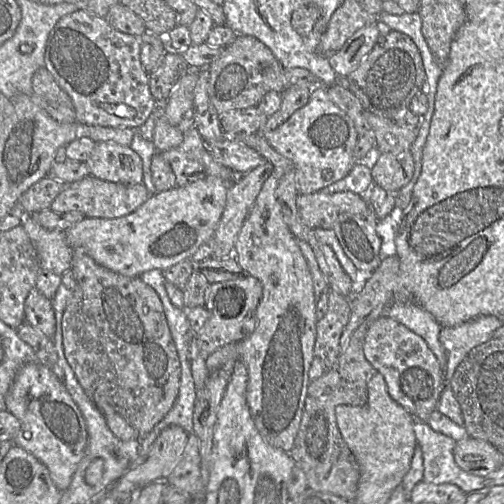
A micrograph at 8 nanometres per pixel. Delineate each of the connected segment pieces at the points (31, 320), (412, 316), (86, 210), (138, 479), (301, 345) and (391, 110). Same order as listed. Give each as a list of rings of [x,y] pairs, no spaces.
[[[35,288],[29,292],[25,299],[24,316],[29,325],[52,339],[55,333],[56,320],[51,300],[44,297]]]
[[[394,302],[385,309],[384,315],[403,324],[412,332],[422,337],[444,370],[447,357],[445,349],[439,340],[442,326],[428,311],[415,302]]]
[[[87,175],[81,180],[64,184],[63,191],[55,198],[49,209],[57,213],[76,211],[82,213],[86,218],[114,219],[134,212],[149,197],[143,183],[120,184]]]
[[[179,426],[164,429],[154,441],[144,461],[131,467],[114,486],[119,491],[142,489],[157,479],[166,479],[181,459],[188,435]]]
[[[252,133],[234,139],[253,148],[273,165],[272,172],[262,185],[238,233],[233,253],[243,271],[259,280],[262,285],[262,296],[256,308],[256,326],[253,332],[238,342],[229,343],[214,351],[205,362],[209,373],[221,368],[229,360],[241,360],[245,364],[248,371],[246,400],[255,426],[268,444],[289,454],[300,426],[310,383],[308,372],[314,359],[317,322],[312,277],[297,239],[283,219],[281,205],[276,196],[279,180],[286,172],[293,170],[293,163],[276,152],[260,134]]]
[[[391,30],[380,35],[365,59],[342,79],[364,110],[392,120],[398,110],[408,109],[412,98],[423,92],[425,78],[422,58],[415,43],[407,35]]]

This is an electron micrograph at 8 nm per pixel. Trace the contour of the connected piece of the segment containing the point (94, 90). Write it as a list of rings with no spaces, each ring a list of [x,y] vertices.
[[[81,9],[63,16],[49,33],[44,61],[59,87],[70,97],[76,121],[81,124],[139,129],[155,109],[156,100],[150,92],[149,74],[140,61],[140,38],[114,29],[104,17]]]

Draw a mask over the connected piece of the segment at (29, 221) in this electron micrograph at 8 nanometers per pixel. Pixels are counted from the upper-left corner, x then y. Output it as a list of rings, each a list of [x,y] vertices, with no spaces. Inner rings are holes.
[[[31,214],[23,219],[21,225],[36,249],[41,271],[62,276],[71,269],[73,249],[67,244],[65,232],[43,228]]]

